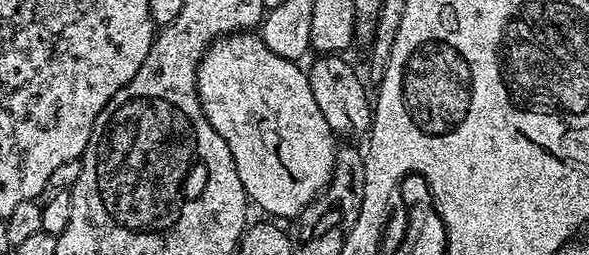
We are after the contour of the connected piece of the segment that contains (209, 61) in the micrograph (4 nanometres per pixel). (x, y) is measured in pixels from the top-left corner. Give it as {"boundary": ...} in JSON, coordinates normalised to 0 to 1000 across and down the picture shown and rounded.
{"boundary":[[[416,122],[406,133],[392,133],[385,149],[374,149],[372,161],[357,180],[338,251],[333,345],[338,353],[338,400],[345,420],[345,447],[355,467],[362,514],[368,514],[368,529],[375,529],[375,545],[382,545],[382,576],[389,576],[389,608],[396,608],[396,639],[402,639],[402,686],[409,686],[409,733],[416,733],[421,776],[431,800],[435,788],[450,831],[462,835],[462,843],[453,843],[467,859],[506,851],[513,820],[520,804],[526,804],[528,784],[540,773],[555,737],[562,710],[562,686],[569,671],[572,537],[570,525],[564,522],[559,482],[552,482],[552,451],[545,451],[545,420],[538,420],[538,388],[531,388],[531,341],[525,341],[525,310],[516,259],[511,259],[513,251],[491,231],[477,231],[477,216],[463,216],[463,200],[457,200],[457,184],[450,184],[450,169],[433,122]]]}

